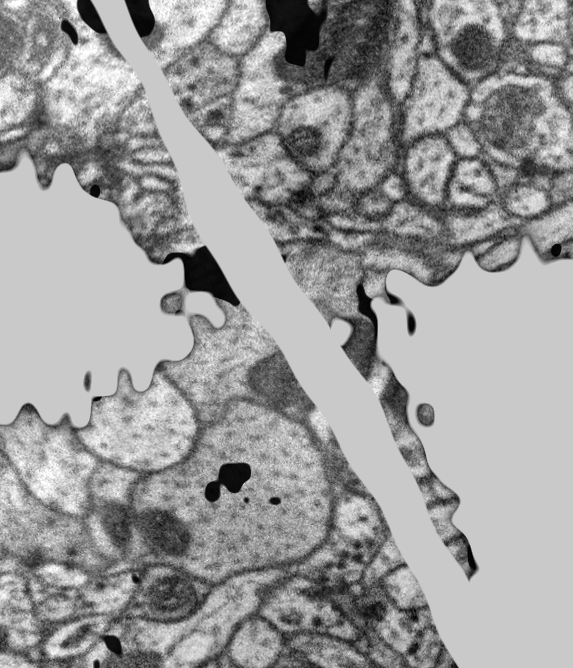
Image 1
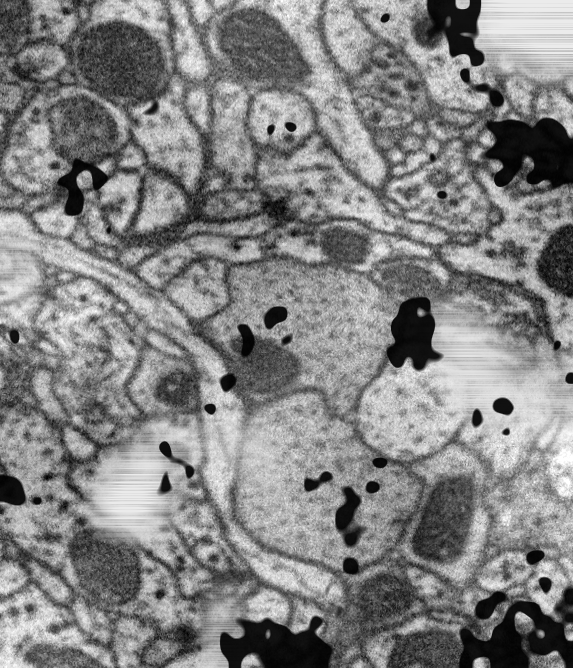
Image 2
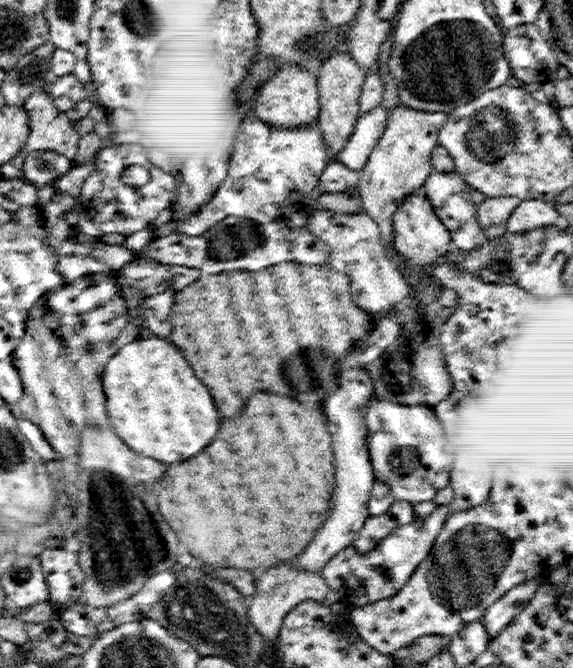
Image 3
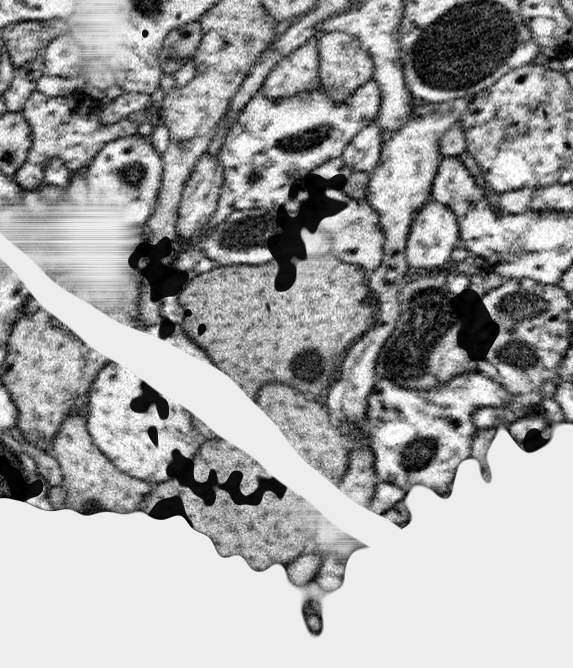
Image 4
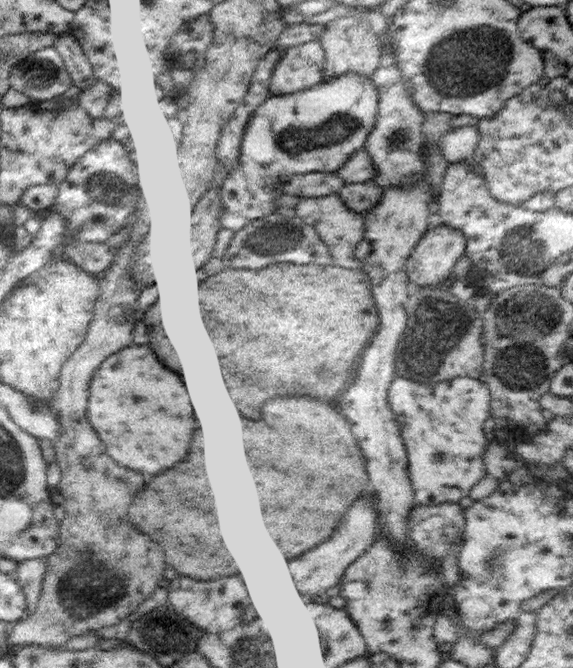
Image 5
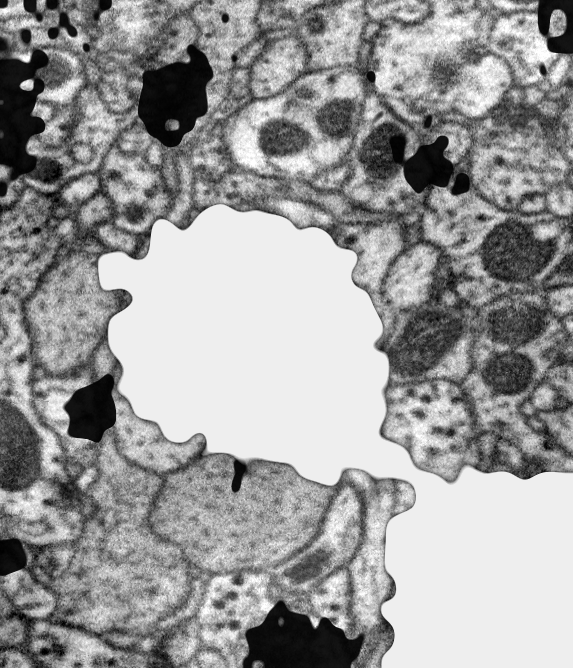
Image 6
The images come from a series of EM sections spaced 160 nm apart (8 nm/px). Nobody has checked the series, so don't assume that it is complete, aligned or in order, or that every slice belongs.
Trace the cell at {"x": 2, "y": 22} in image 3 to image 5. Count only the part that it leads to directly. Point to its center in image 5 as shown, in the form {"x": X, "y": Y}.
{"x": 12, "y": 49}

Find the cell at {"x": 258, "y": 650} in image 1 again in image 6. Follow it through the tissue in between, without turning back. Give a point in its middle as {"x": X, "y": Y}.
{"x": 342, "y": 534}

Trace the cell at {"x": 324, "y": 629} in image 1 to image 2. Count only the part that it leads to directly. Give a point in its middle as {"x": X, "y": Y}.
{"x": 267, "y": 612}

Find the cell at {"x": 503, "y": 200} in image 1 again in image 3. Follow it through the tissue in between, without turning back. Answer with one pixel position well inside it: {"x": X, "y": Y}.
{"x": 530, "y": 215}

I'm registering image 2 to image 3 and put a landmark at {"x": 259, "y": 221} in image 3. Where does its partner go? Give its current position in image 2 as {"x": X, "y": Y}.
{"x": 313, "y": 221}

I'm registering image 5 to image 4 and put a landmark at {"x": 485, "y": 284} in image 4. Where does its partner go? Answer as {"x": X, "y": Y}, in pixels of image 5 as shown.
{"x": 491, "y": 289}

